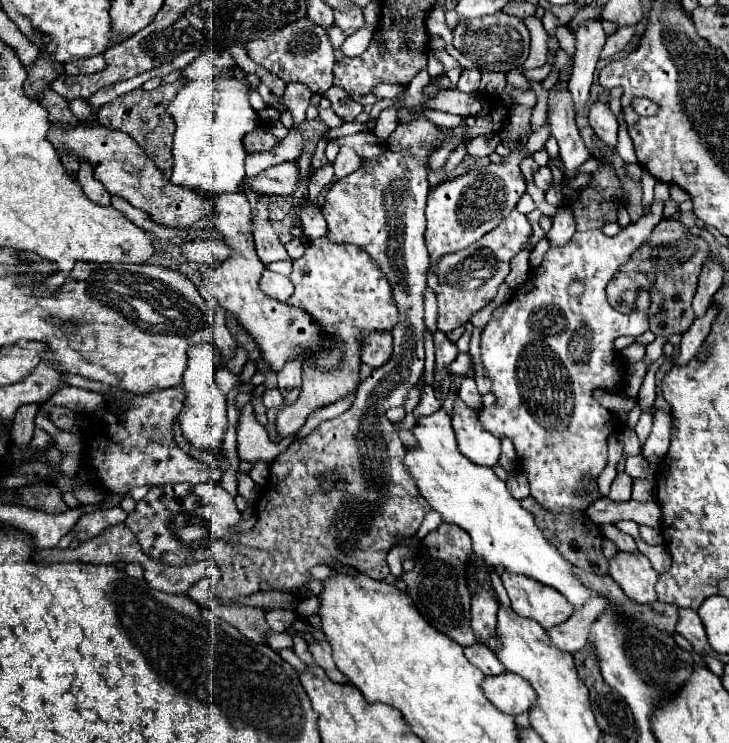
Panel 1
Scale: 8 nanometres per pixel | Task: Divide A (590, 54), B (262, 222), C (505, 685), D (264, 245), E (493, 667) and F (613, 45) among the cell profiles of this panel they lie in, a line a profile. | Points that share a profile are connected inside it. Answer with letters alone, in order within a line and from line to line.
A
B D
C
E
F

